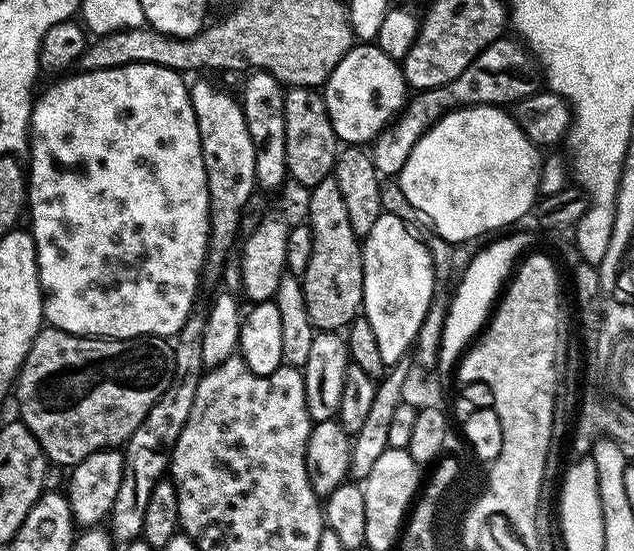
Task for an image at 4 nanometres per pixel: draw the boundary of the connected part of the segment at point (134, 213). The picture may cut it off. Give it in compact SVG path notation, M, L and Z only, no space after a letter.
M137 63L137 64L136 64L136 65L126 65L126 66L125 66L125 67L113 67L113 68L112 68L112 69L102 69L102 70L101 70L101 71L89 71L89 72L88 72L88 73L84 73L84 72L82 72L82 71L75 71L75 72L72 72L72 73L71 73L71 74L70 74L70 75L67 75L67 76L64 76L64 77L63 77L63 78L62 78L62 79L59 79L59 80L63 80L63 79L64 79L64 81L59 81L59 82L57 82L57 83L56 83L56 85L51 85L51 86L49 86L49 87L48 87L48 89L47 89L47 90L45 90L45 91L44 91L44 93L43 93L43 94L41 94L41 95L40 95L40 97L39 97L39 94L38 94L38 96L36 96L36 97L35 97L35 98L34 98L34 101L33 101L33 104L32 104L32 106L31 106L31 127L30 127L30 130L29 130L29 145L30 145L30 141L31 141L31 169L30 169L30 165L29 165L29 172L28 172L28 173L27 173L27 174L26 174L26 177L25 177L25 180L26 180L26 182L27 182L27 184L28 184L28 186L29 186L29 213L30 213L30 209L31 209L31 225L30 225L30 224L29 224L29 232L30 232L30 234L31 234L31 238L32 238L32 239L33 239L33 240L34 240L34 241L35 241L35 246L36 246L36 247L37 247L37 267L38 267L38 268L39 268L39 282L40 282L40 283L41 283L41 287L42 287L42 288L43 288L43 316L44 316L44 318L45 318L45 321L46 321L46 324L47 324L47 325L48 325L48 326L50 326L50 328L52 328L52 329L60 329L60 330L61 330L61 331L65 331L65 332L66 332L66 333L76 333L76 335L78 335L78 337L101 337L101 338L104 338L104 339L126 339L126 338L128 338L128 337L149 337L149 336L152 336L152 337L166 337L166 338L168 338L168 339L171 339L171 338L174 338L174 336L175 336L175 334L177 334L177 333L179 333L179 332L180 332L180 331L181 331L181 327L185 327L185 323L186 323L186 322L187 322L187 319L188 319L188 317L190 317L190 316L191 316L191 314L192 314L192 312L193 312L193 310L194 310L194 309L195 309L195 308L196 308L196 305L197 305L197 302L195 302L195 296L197 296L197 295L198 295L198 293L199 293L199 272L201 272L201 271L202 271L202 269L203 269L203 264L204 264L204 265L205 265L205 266L206 266L206 265L207 265L207 264L208 264L208 261L209 261L209 246L210 246L210 243L211 243L211 196L210 196L210 195L209 195L209 191L208 191L208 190L207 190L207 176L206 176L206 175L205 175L205 163L204 163L204 162L203 162L203 152L202 152L202 151L201 151L201 139L200 139L200 138L199 138L199 132L198 132L198 131L197 131L197 119L196 119L196 118L195 118L195 112L194 112L194 111L193 111L193 103L192 103L192 102L191 102L191 91L190 91L190 88L189 88L189 85L188 85L188 82L186 82L186 83L185 83L185 82L183 82L183 81L182 81L182 79L181 79L181 78L179 78L179 77L182 77L182 76L180 76L180 74L179 74L179 73L178 73L178 72L176 72L176 70L174 70L174 69L166 69L166 68L165 68L165 67L161 67L161 66L160 66L160 65L150 65L150 64L149 64L149 63Z

